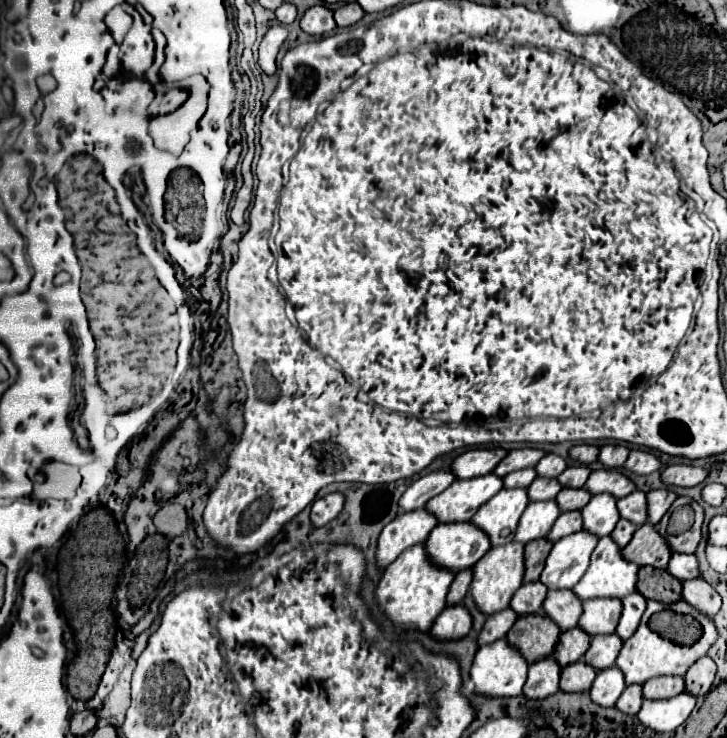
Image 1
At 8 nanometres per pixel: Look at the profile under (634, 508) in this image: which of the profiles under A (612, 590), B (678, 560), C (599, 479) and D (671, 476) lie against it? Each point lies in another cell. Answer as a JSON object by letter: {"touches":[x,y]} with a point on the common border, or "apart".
{"A":"apart","B":"apart","C":{"touches":[627,494]},"D":"apart"}

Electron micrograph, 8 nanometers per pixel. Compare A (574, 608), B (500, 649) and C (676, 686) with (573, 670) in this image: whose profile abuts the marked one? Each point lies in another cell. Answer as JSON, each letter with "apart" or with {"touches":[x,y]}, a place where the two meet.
{"A":"apart","B":"apart","C":"apart"}

